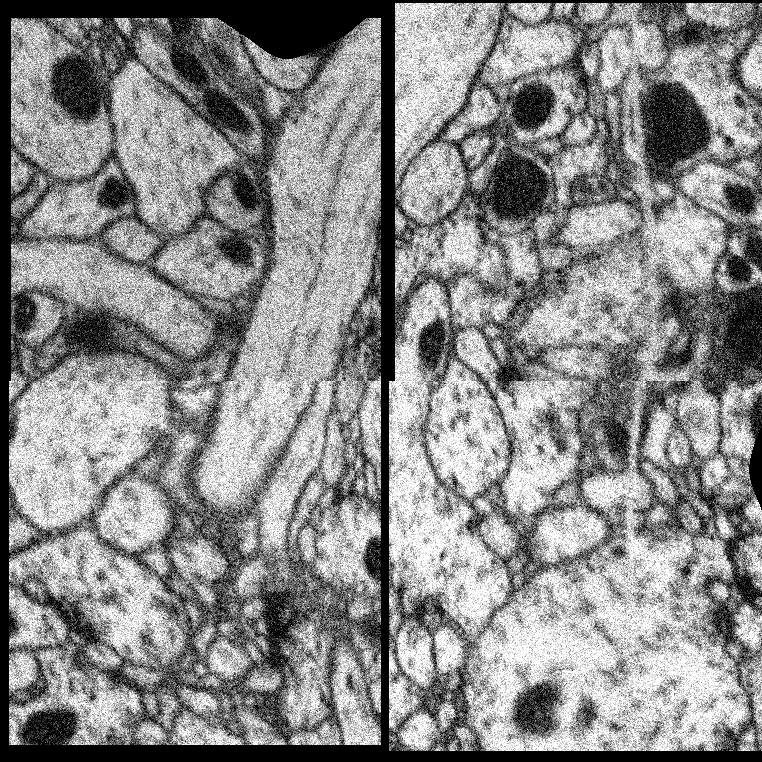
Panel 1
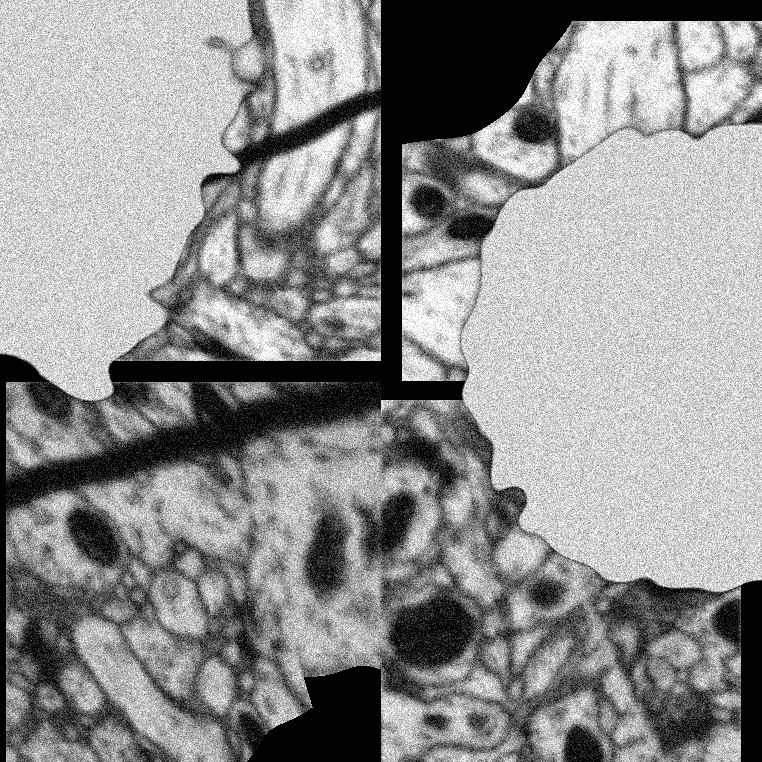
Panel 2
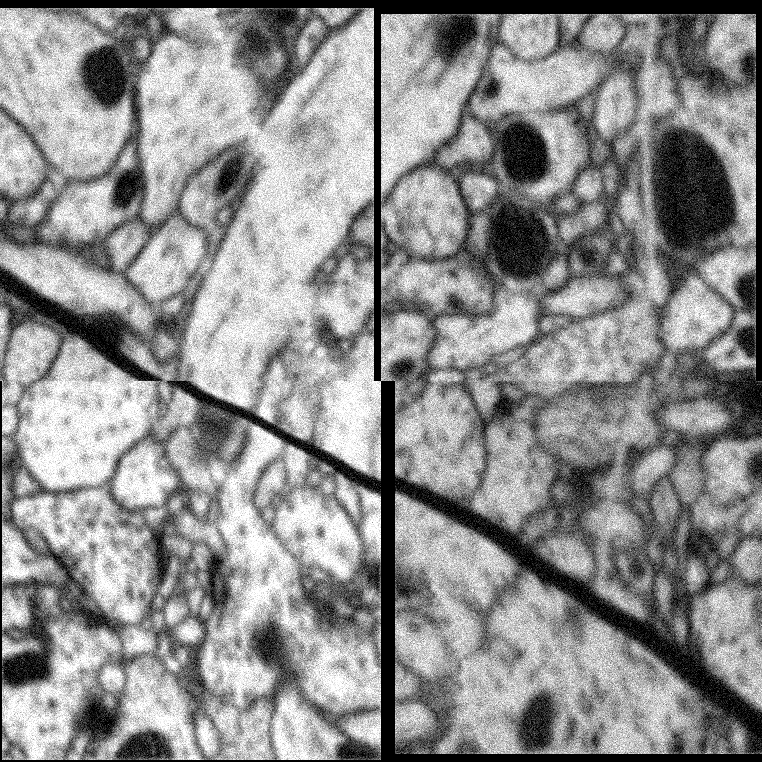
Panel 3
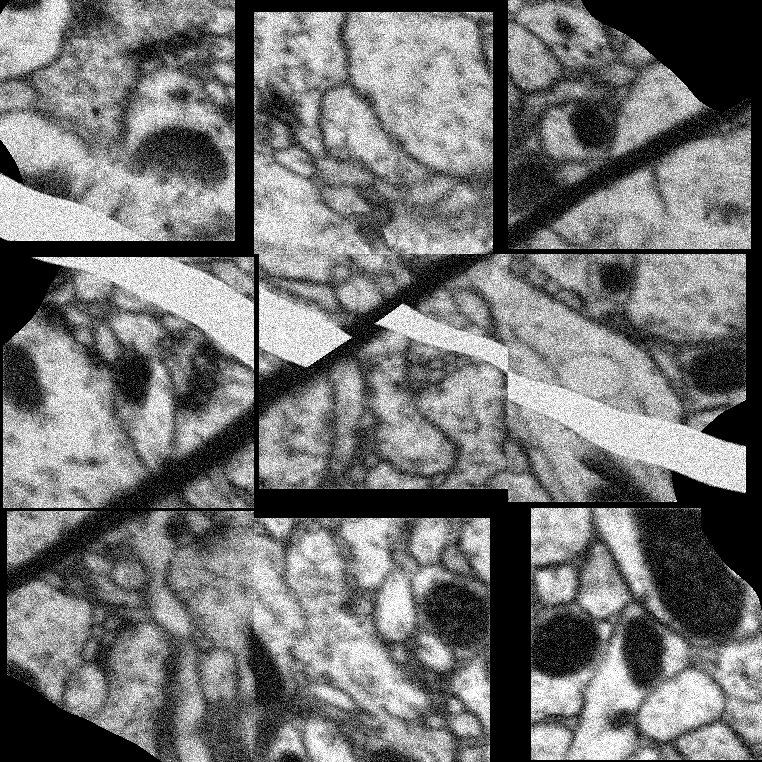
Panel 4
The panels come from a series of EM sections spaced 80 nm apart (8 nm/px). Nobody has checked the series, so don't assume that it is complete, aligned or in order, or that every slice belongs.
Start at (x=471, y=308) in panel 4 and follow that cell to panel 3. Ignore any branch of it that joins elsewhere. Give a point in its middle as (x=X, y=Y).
(x=256, y=629)

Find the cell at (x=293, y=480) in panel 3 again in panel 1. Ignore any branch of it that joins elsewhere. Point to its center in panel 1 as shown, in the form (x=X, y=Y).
(x=332, y=461)

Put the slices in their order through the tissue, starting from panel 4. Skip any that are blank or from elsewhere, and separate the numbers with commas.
4, 3, 1, 2

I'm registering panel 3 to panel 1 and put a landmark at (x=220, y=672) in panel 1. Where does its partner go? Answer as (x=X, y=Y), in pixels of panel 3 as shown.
(x=171, y=624)

